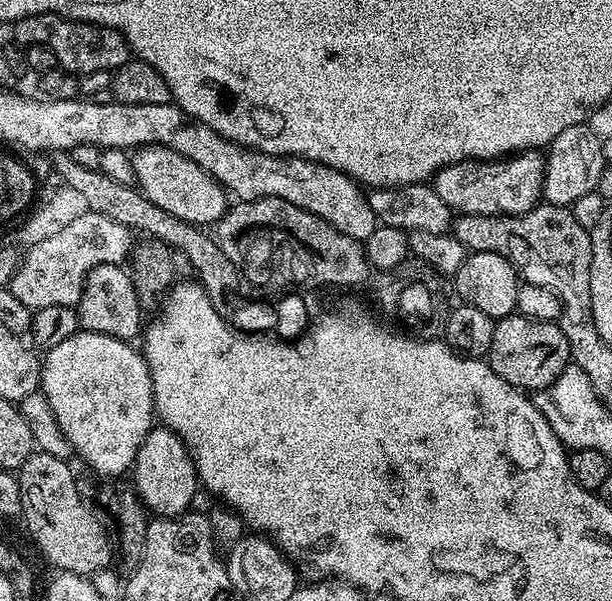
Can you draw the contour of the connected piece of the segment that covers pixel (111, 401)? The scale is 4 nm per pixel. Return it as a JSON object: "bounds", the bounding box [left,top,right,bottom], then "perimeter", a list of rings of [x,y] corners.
{"bounds":[40,332,155,476],"perimeter":[[[78,332],[63,340],[62,343],[55,343],[48,347],[49,355],[43,358],[43,365],[40,372],[40,393],[44,394],[45,399],[51,404],[51,412],[55,412],[55,420],[59,420],[59,428],[63,436],[69,441],[69,449],[74,455],[78,454],[97,476],[125,476],[132,471],[133,461],[143,444],[143,440],[149,435],[149,431],[155,426],[155,411],[153,409],[153,385],[149,375],[149,365],[146,364],[144,357],[132,350],[128,341],[120,338],[112,338],[106,334],[90,334],[88,332]]]}

